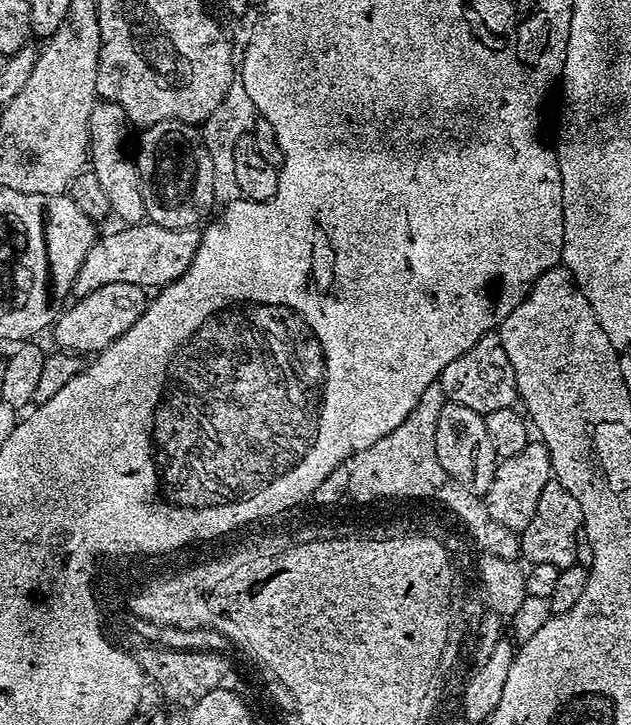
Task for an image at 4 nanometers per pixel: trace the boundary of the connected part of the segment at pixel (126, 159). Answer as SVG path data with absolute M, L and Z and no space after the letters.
M100 100L94 106L88 123L88 147L90 149L90 171L98 178L106 199L110 201L110 213L117 216L125 225L139 224L145 219L144 199L140 175L136 169L136 161L124 149L124 139L128 136L130 121L128 115L109 100Z

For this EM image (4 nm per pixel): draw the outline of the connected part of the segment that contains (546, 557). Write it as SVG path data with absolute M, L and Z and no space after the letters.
M553 478L542 486L542 494L538 494L538 507L534 510L534 518L530 518L530 526L519 533L520 556L528 559L529 565L549 564L566 569L577 563L576 543L581 543L584 515L582 506L578 506L578 498L566 490L559 480Z

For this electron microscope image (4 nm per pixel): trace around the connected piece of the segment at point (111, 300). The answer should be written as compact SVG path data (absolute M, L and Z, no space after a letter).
M110 282L110 286L102 286L90 294L79 297L73 308L59 313L55 321L56 345L60 350L72 354L99 354L104 348L110 347L119 336L126 334L130 326L144 313L146 307L145 289L130 282Z

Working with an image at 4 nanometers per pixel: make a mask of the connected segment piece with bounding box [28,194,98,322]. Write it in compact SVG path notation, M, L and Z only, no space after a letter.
M29 194L28 204L36 200L36 208L40 208L40 244L44 244L44 308L48 308L48 318L52 322L58 314L58 299L72 292L72 284L76 280L77 272L85 260L86 254L95 244L98 232L95 232L95 223L78 210L78 206L66 194L38 195Z

